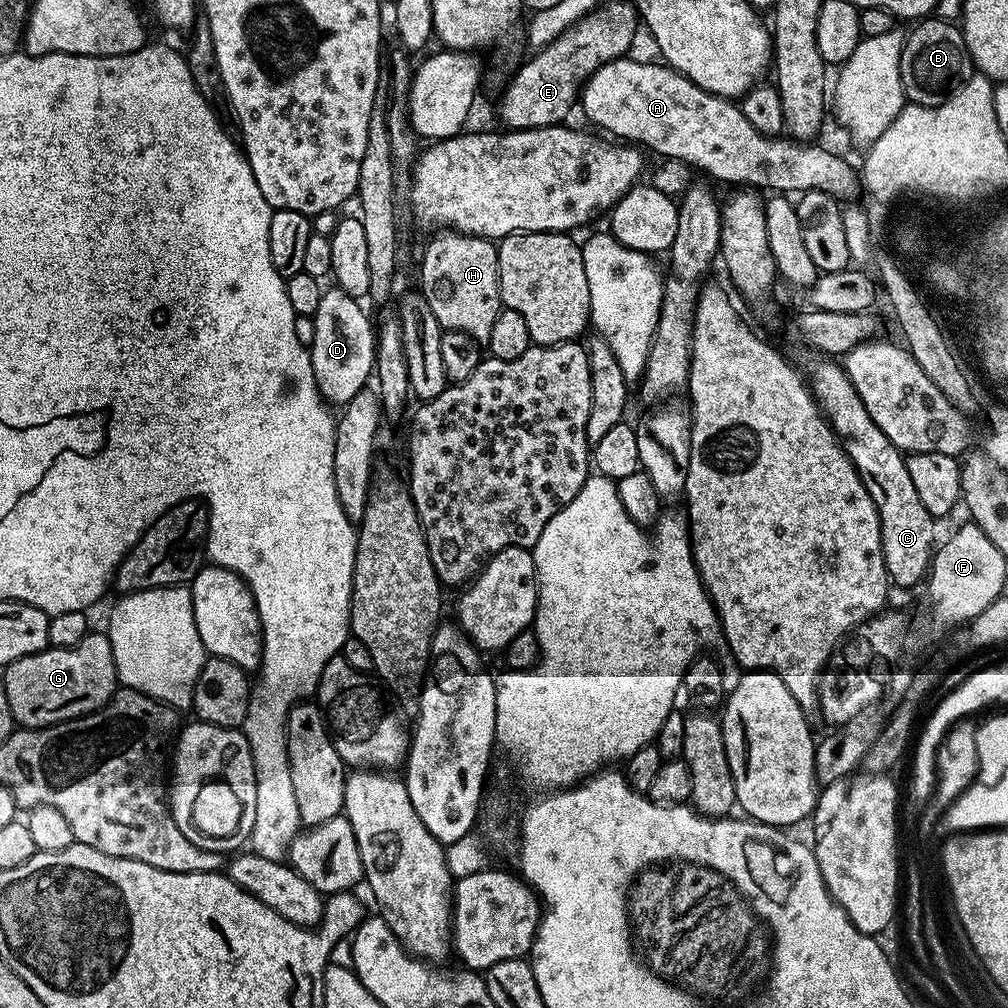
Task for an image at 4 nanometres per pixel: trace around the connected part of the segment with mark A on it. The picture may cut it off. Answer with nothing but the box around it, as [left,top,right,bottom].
[578,59,858,198]

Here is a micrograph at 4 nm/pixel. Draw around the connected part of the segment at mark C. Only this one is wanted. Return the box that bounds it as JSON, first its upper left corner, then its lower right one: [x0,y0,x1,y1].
[810,363,937,588]

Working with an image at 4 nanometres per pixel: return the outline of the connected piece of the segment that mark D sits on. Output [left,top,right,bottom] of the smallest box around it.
[310,286,377,406]

